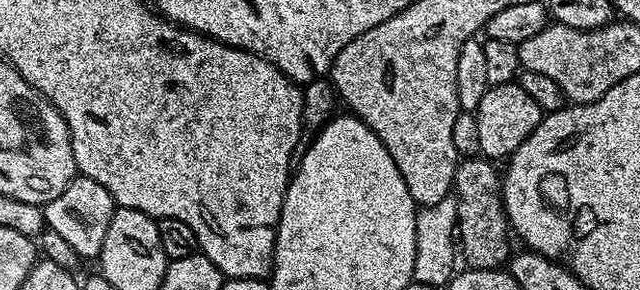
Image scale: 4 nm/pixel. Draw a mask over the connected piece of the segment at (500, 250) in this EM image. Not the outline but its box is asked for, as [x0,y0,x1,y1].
[453,154,513,270]

